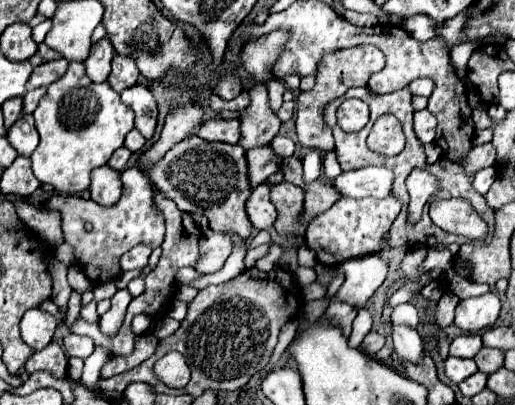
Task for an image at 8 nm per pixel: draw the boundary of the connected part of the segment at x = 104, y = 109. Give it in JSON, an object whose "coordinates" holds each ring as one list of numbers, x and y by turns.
{"coordinates":[[70,63,68,71,64,77,60,77,56,83,48,87,48,93,40,99,36,111,36,129,40,133,40,145,32,153,32,171,34,177,40,183,52,185,58,193,62,195,76,195,86,189,90,189,90,173,96,167,102,167,108,163,110,155,124,145,126,133,134,127,134,113,128,109,122,101,120,95,108,85,108,83,94,83,86,75,84,63]]}

